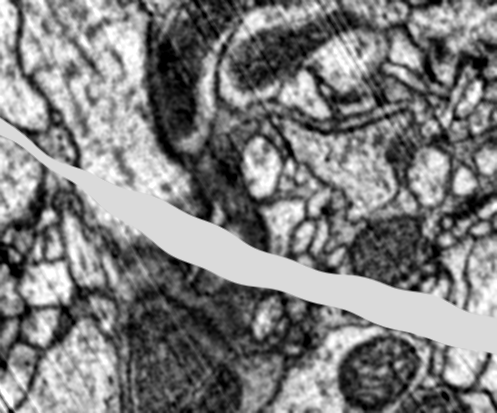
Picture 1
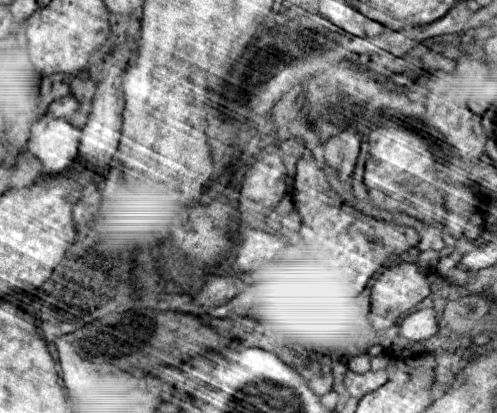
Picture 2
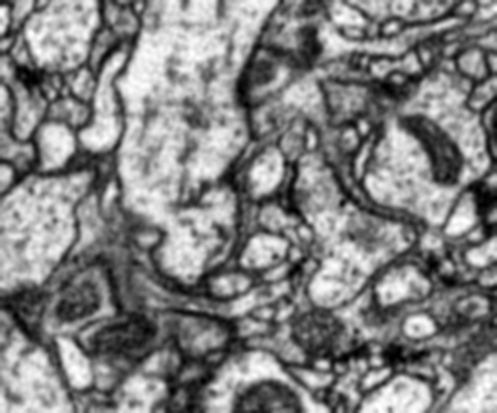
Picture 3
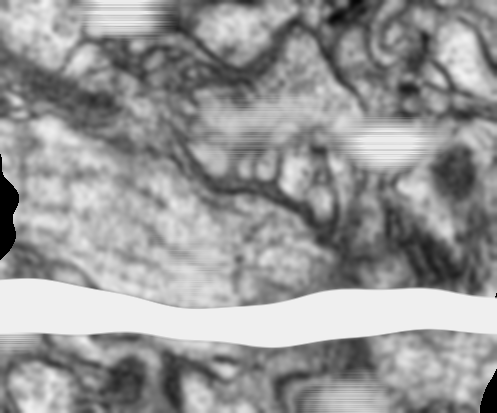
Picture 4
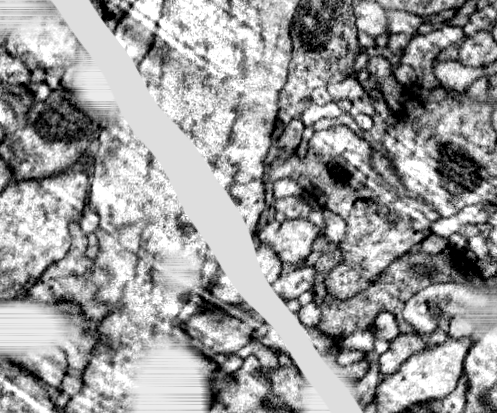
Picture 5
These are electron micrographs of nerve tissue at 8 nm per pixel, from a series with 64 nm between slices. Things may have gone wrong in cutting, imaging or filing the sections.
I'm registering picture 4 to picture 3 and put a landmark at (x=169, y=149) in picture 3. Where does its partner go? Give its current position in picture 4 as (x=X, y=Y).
(x=179, y=271)

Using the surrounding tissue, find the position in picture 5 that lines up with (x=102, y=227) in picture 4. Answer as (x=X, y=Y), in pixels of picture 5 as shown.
(x=198, y=59)

